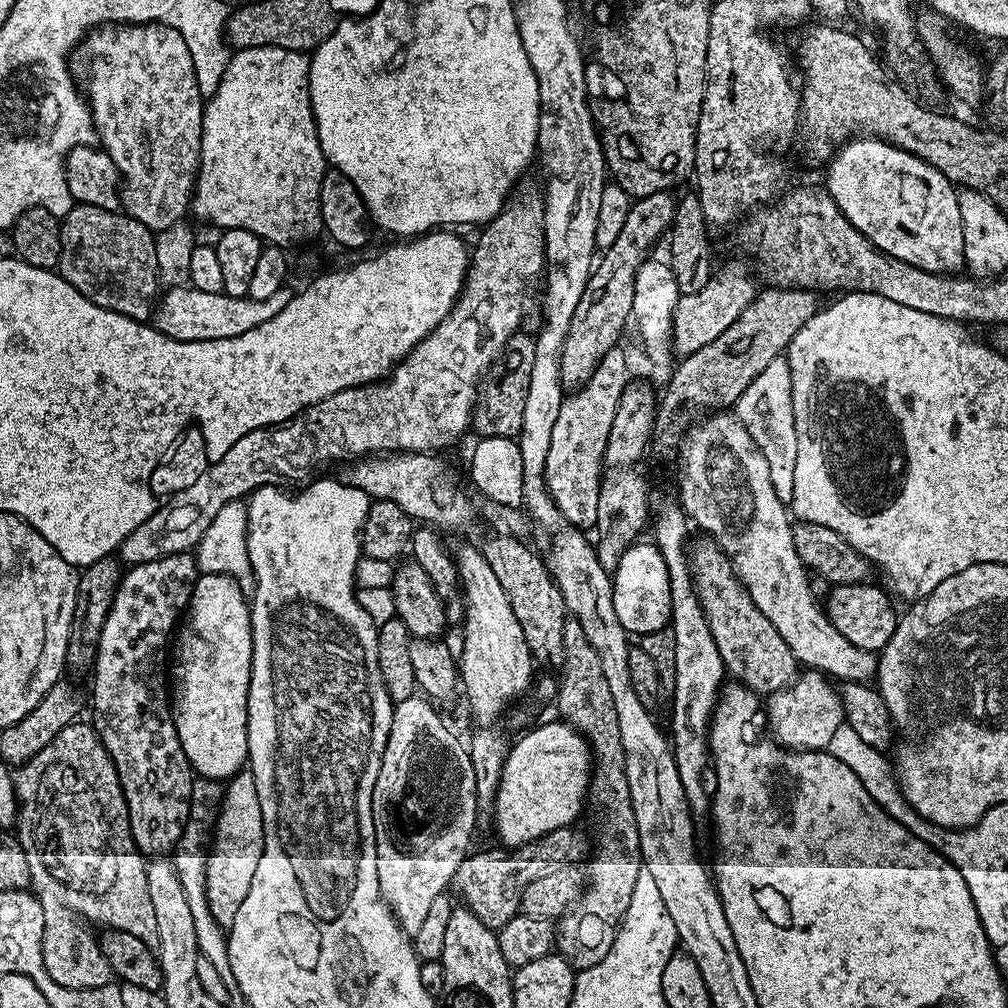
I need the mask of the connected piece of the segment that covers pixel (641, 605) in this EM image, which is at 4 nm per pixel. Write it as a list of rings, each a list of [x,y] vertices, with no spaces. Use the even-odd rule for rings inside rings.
[[[635,542],[620,556],[614,573],[617,585],[624,584],[622,592],[622,619],[624,629],[629,634],[653,632],[659,628],[669,627],[672,618],[670,602],[670,582],[666,574],[666,562],[656,548],[655,543]]]

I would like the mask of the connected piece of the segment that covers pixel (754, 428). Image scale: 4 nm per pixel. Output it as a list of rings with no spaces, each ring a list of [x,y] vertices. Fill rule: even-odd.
[[[783,355],[774,358],[750,386],[736,400],[734,415],[746,426],[750,438],[758,446],[766,466],[770,466],[770,483],[774,485],[774,494],[785,506],[791,505],[794,494],[794,466],[798,462],[798,430],[794,428],[794,394],[790,366]]]

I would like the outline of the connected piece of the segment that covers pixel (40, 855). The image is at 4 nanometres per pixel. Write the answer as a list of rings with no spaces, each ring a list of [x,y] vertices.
[[[77,722],[66,726],[58,734],[58,738],[54,738],[54,742],[50,742],[50,746],[46,746],[42,750],[38,750],[38,754],[34,754],[34,758],[30,758],[27,764],[23,765],[18,772],[18,796],[22,801],[22,819],[19,821],[20,832],[19,842],[22,850],[26,854],[26,862],[30,866],[31,891],[35,894],[37,900],[43,908],[43,934],[42,934],[42,958],[43,966],[46,972],[58,983],[58,986],[65,986],[67,989],[98,989],[102,985],[111,983],[113,979],[112,968],[106,962],[105,955],[102,954],[97,937],[90,934],[89,930],[83,925],[84,922],[78,914],[86,918],[94,924],[104,924],[105,929],[115,930],[118,932],[129,932],[138,938],[142,938],[142,942],[150,945],[156,945],[158,942],[158,922],[154,918],[154,902],[150,902],[150,886],[146,886],[146,874],[148,873],[148,864],[144,853],[136,848],[135,842],[132,840],[132,832],[130,831],[130,822],[128,821],[128,807],[126,806],[126,798],[124,791],[120,785],[120,779],[116,773],[114,762],[110,758],[110,754],[106,750],[106,746],[101,742],[99,734],[91,723]]]

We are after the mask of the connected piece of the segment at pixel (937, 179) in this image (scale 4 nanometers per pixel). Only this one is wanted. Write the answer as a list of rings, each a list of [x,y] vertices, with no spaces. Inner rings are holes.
[[[852,138],[828,161],[826,171],[826,190],[842,214],[846,214],[852,225],[878,250],[927,272],[956,274],[965,267],[962,214],[958,210],[960,198],[954,185],[934,166],[885,140]]]

